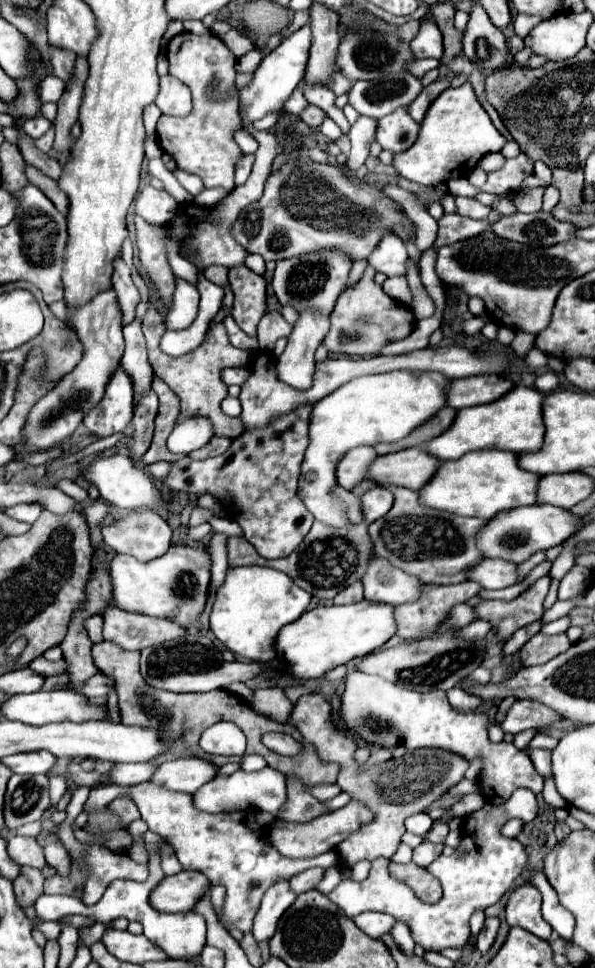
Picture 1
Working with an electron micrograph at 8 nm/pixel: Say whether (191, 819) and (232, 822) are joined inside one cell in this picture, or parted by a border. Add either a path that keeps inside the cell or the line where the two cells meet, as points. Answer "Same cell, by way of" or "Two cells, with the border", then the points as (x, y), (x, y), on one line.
Same cell, by way of (227, 824)

